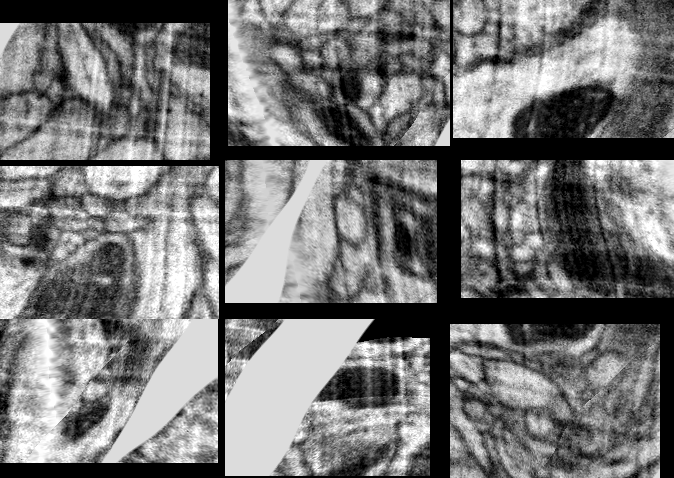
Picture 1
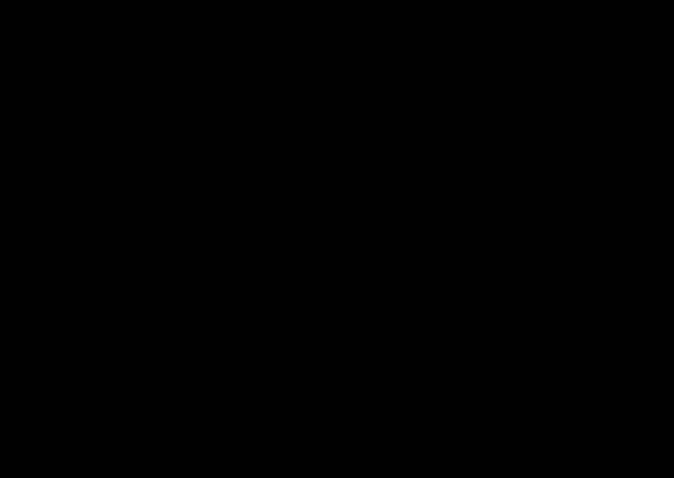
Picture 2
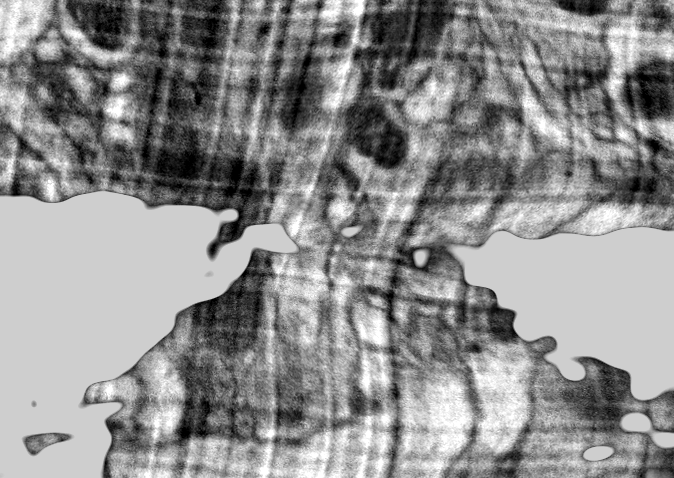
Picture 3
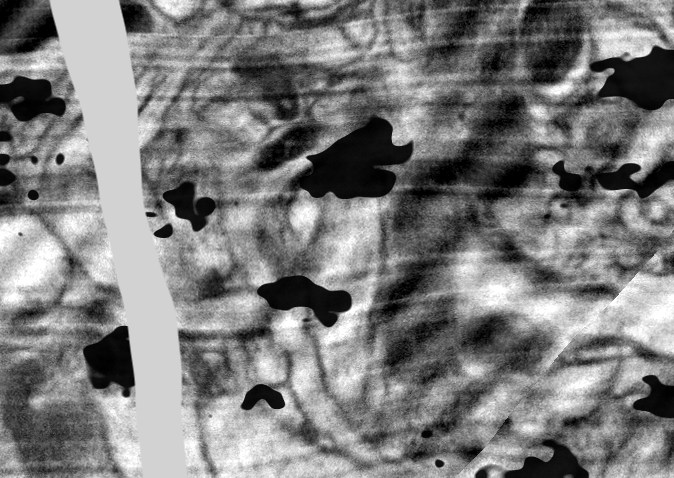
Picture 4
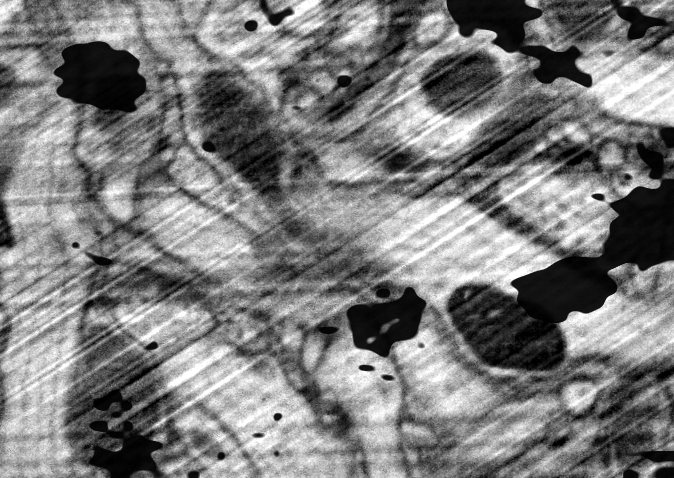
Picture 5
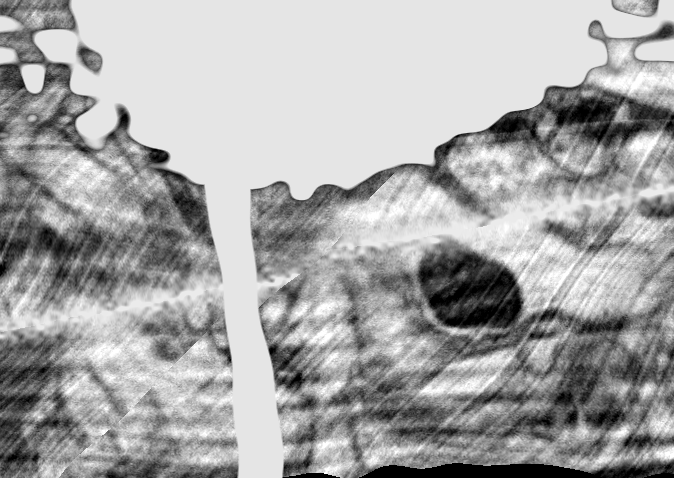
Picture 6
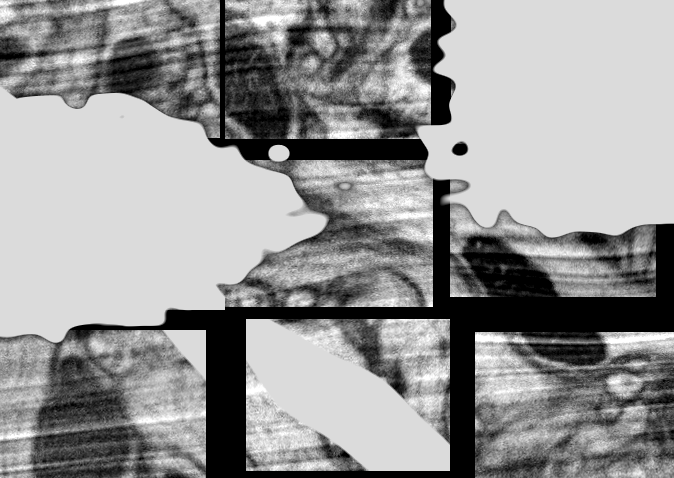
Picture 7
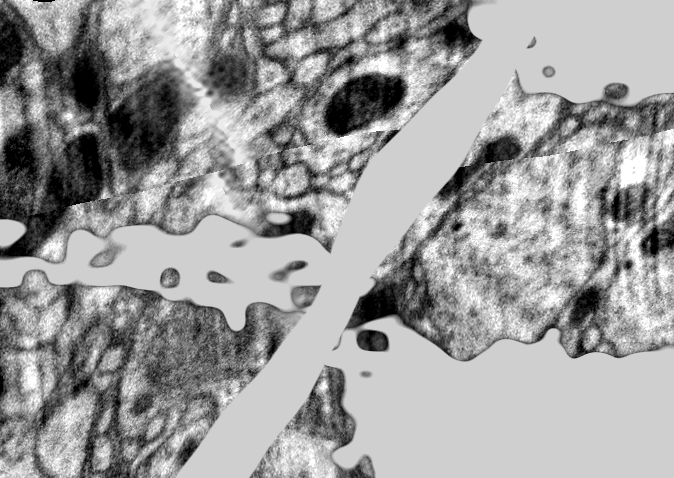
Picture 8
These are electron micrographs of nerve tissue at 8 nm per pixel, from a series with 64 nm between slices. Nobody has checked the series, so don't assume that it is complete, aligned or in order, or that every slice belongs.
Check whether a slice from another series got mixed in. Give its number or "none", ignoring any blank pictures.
8

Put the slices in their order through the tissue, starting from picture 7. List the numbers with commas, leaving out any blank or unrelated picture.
7, 5, 6, 1, 4, 3

